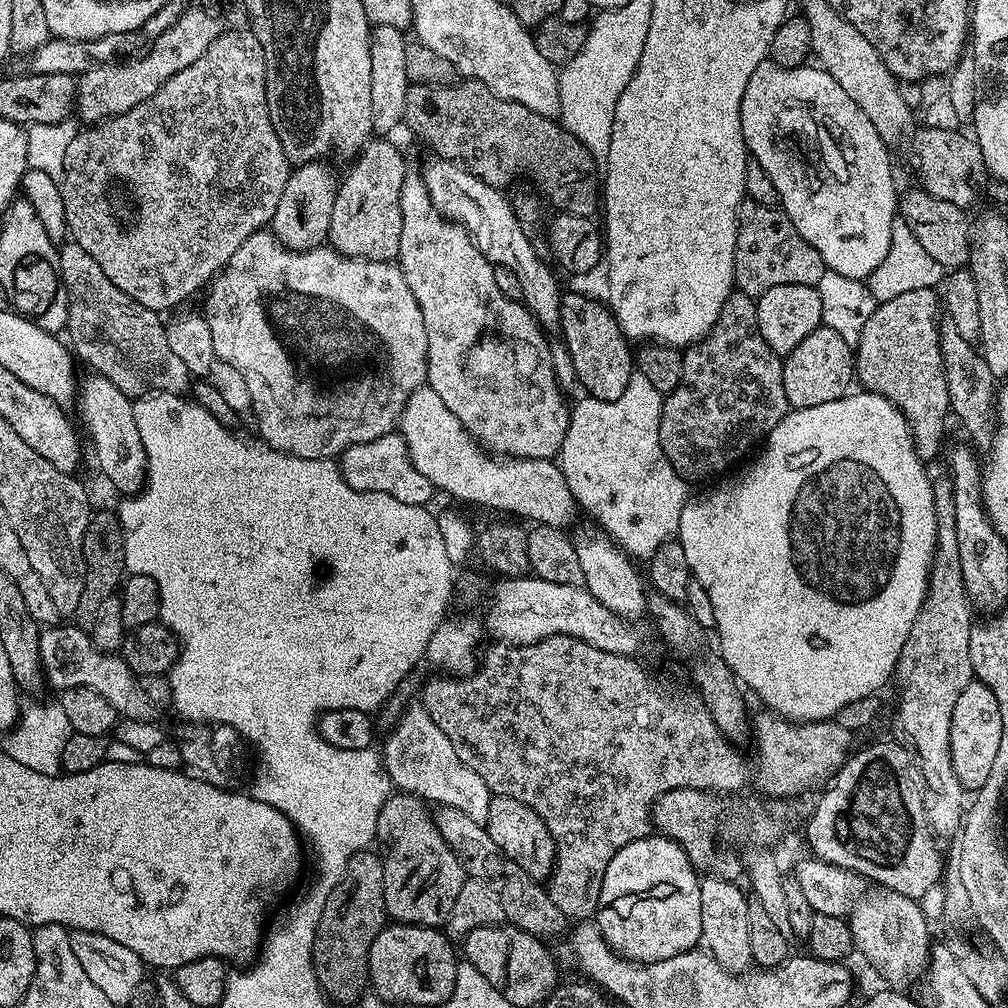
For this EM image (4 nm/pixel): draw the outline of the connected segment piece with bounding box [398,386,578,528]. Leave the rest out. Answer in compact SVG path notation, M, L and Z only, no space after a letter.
M427 386L416 388L414 394L404 404L398 421L400 437L406 442L410 458L422 474L432 484L433 489L445 492L456 500L466 500L470 504L482 504L486 508L498 508L504 512L514 512L518 516L529 516L537 525L549 524L552 528L564 528L578 512L578 505L572 498L570 486L566 486L566 478L562 474L559 463L552 460L517 460L501 458L476 443L476 439L446 410L446 402L434 394Z

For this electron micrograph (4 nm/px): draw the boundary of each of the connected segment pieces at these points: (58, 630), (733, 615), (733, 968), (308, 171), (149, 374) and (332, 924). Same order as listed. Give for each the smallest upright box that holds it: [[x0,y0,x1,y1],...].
[[40,626,158,722],[678,390,936,720],[700,875,753,974],[270,162,338,252],[58,242,194,398],[312,850,386,1006]]

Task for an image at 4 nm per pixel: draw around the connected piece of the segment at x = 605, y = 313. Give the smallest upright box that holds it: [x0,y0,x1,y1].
[559,290,634,400]

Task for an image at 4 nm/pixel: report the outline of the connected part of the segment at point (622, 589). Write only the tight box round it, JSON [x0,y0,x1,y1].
[574,531,648,622]

